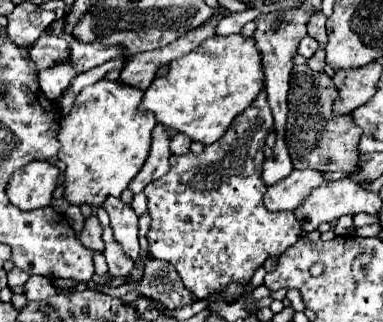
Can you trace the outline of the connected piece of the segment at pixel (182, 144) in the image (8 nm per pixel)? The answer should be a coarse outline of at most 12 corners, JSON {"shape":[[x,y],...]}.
{"shape":[[174,134],[170,152],[176,156],[190,152],[186,134]]}

